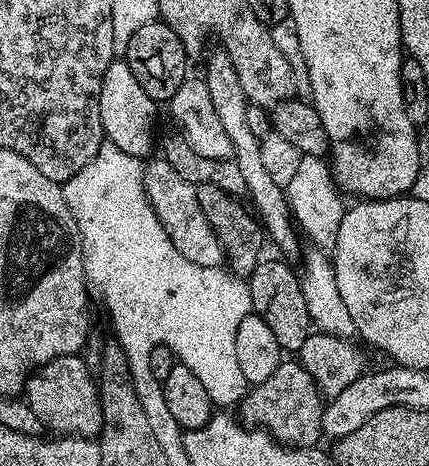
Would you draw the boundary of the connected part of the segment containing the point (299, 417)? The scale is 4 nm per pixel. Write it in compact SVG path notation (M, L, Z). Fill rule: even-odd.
M285 358L269 378L252 385L246 391L239 405L241 411L239 416L246 425L268 432L274 440L278 440L287 448L311 448L318 443L317 439L322 439L321 423L325 406L326 401L318 392L317 384L311 378L311 374L307 374L307 370L296 359Z

